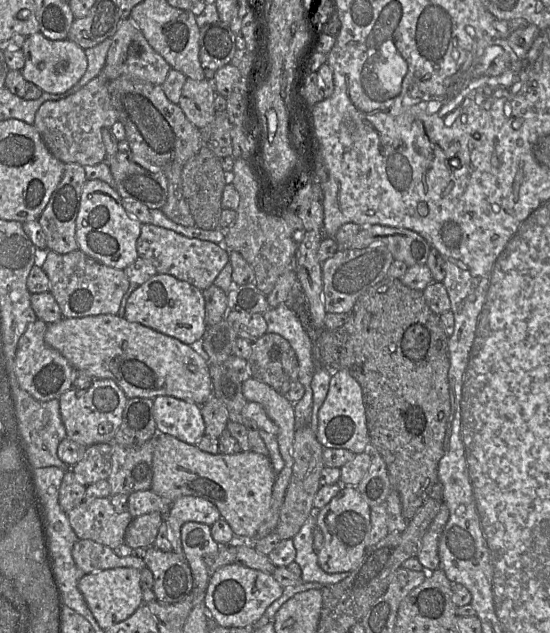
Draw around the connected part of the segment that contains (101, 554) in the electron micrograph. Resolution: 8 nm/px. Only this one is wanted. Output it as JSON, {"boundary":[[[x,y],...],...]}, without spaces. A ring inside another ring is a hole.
{"boundary":[[[79,539],[73,546],[72,555],[85,574],[118,567],[134,567],[141,571],[146,567],[141,552],[120,557],[109,546],[90,539]]]}

